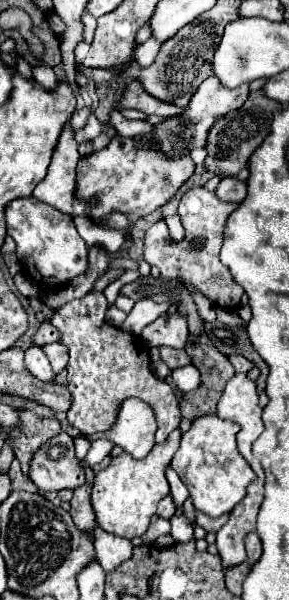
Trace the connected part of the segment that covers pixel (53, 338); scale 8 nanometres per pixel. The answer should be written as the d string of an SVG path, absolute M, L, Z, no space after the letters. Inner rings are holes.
M43 322L41 326L39 326L39 330L33 334L33 342L37 344L37 346L45 346L45 344L51 344L51 342L57 342L57 330L53 328L53 324L51 322Z

